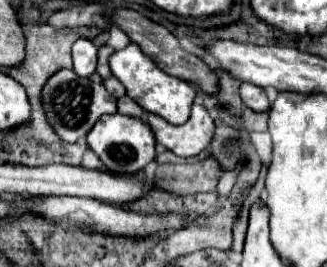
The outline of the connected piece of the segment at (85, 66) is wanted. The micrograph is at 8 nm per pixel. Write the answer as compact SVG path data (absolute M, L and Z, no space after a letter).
M78 39L72 47L74 71L80 77L90 77L96 71L96 45L88 39Z

